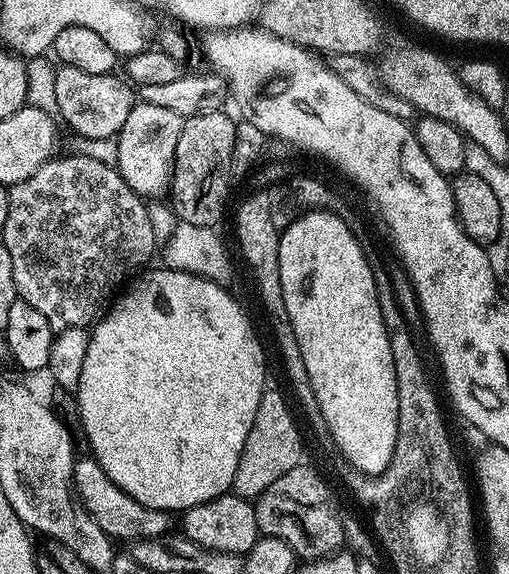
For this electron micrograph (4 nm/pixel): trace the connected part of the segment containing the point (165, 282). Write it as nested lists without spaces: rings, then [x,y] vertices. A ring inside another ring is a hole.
[[[149,268],[140,275],[145,277],[137,276],[137,281],[132,286],[129,284],[111,302],[107,312],[91,326],[86,359],[82,363],[82,379],[78,379],[78,387],[74,392],[82,415],[82,427],[86,427],[91,456],[96,458],[102,471],[106,471],[106,475],[110,475],[110,479],[114,479],[114,483],[118,483],[118,487],[126,491],[126,495],[138,499],[138,503],[148,509],[183,511],[215,497],[225,496],[231,490],[234,471],[238,471],[238,459],[242,459],[242,447],[246,447],[246,435],[250,435],[250,427],[254,427],[254,415],[258,415],[258,403],[262,403],[266,388],[264,349],[252,330],[251,319],[244,314],[243,307],[228,294],[229,290],[225,286],[193,273],[184,273],[180,269],[159,268]]]

